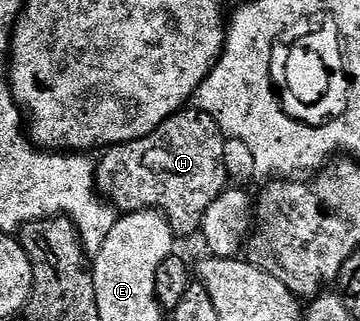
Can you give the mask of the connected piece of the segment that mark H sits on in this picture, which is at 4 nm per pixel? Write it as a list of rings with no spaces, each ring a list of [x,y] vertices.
[[[182,109],[170,119],[164,119],[160,127],[142,139],[133,139],[130,143],[118,143],[110,146],[109,151],[100,160],[96,160],[97,194],[106,203],[113,204],[118,212],[160,211],[171,225],[174,236],[196,236],[201,229],[201,222],[211,209],[211,201],[215,201],[225,192],[229,183],[229,174],[223,161],[226,136],[221,134],[214,116],[208,115],[203,109],[189,111]]]

